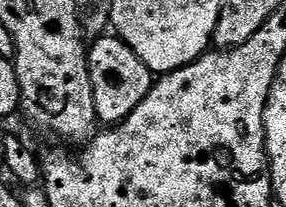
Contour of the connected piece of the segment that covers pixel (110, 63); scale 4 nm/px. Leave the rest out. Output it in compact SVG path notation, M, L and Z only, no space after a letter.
M118 35L96 37L87 50L89 75L93 83L96 118L104 126L114 127L125 120L132 111L149 95L153 84L151 68L142 61Z

